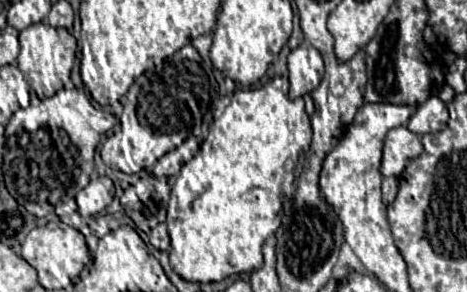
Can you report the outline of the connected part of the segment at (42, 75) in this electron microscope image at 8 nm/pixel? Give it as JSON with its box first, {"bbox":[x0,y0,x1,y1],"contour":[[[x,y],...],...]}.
{"bbox":[18,22,77,98],"contour":[[[46,22],[32,24],[20,32],[20,56],[18,66],[24,72],[30,86],[36,90],[38,98],[46,98],[60,88],[72,88],[70,70],[76,60],[77,42],[64,28],[54,28]]]}

